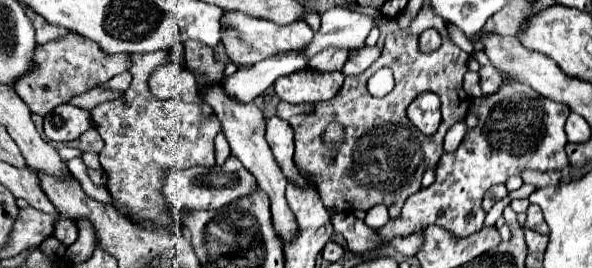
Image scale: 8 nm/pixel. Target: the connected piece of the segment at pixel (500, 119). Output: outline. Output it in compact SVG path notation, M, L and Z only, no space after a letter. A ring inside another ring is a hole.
M504 83L500 85L500 89L492 95L480 95L472 101L472 109L470 113L474 113L478 117L478 125L476 129L470 129L464 137L464 141L460 143L460 147L452 153L444 153L436 165L436 181L428 187L422 189L418 193L414 193L412 197L406 199L400 215L396 219L390 219L384 227L376 229L378 237L382 241L392 241L396 237L408 237L414 235L430 225L438 225L442 229L446 229L452 237L468 237L474 231L482 229L484 225L484 209L482 209L482 197L484 193L498 185L498 183L506 183L508 177L512 175L520 175L524 171L562 171L568 165L568 157L566 157L566 133L564 133L564 123L570 115L568 105L562 103L554 103L546 97L542 97L540 93L536 93L534 89L530 89L528 85L522 83Z

